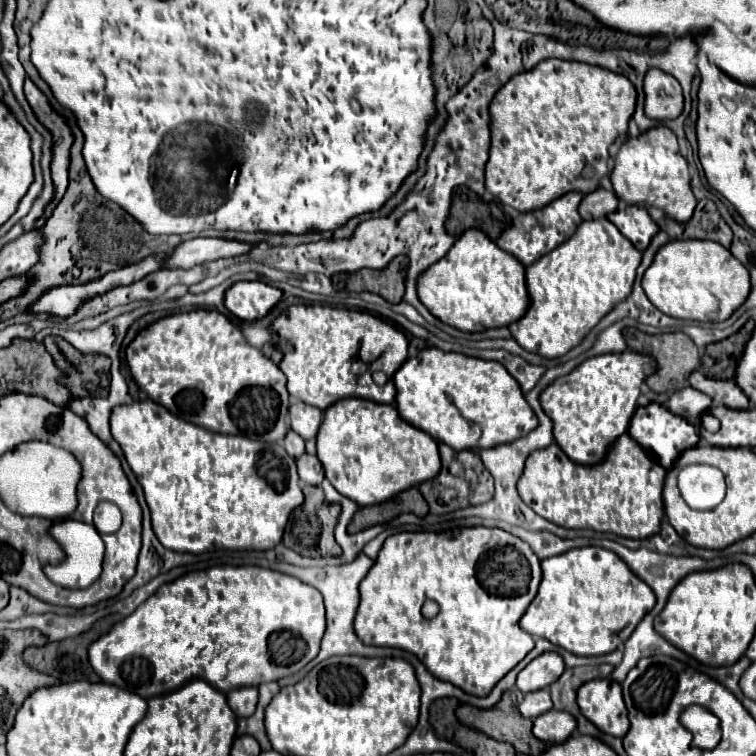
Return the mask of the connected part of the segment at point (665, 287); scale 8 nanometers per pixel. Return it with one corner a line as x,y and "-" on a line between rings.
669,240
645,270
641,286
655,308
683,320
721,322
729,318
749,294
749,272
735,256
713,240

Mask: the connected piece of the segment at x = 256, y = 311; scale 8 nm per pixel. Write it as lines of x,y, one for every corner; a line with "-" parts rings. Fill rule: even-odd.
261,280
235,282
225,292
225,308
239,320
263,318
281,298
281,290

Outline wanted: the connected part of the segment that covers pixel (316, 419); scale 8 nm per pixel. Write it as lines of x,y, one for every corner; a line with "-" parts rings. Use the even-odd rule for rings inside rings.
291,400
289,420
291,420
291,430
295,430
301,438
311,440
317,436
317,428
323,420
323,410
303,404
299,400

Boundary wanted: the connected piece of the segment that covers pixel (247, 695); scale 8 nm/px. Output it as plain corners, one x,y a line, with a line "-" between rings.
235,688
227,694
227,700
239,718
247,718
257,708
257,696
257,688

